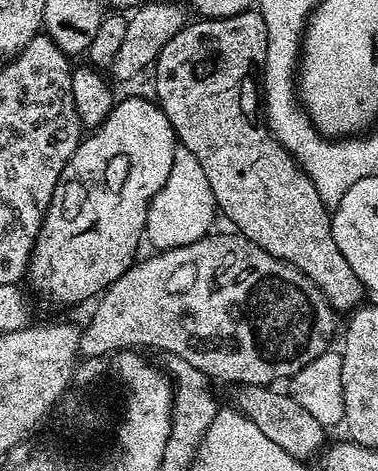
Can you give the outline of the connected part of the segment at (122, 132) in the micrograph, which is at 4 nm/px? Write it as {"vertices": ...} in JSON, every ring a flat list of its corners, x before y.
{"vertices":[[120,99,107,123,86,137,63,171,62,183,56,188,43,218,42,233,31,251,29,281,41,295,52,296,59,304,94,301,136,263,140,255,139,243,143,244,145,240,146,214,151,199,165,186,177,151,177,137,171,120,162,107,151,100]]}

